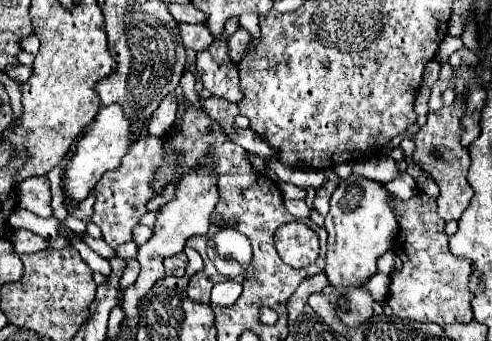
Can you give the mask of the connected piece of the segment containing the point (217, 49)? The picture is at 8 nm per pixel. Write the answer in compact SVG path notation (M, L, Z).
M216 39L210 49L196 55L196 73L200 75L204 89L212 95L224 97L232 103L238 103L244 97L240 91L238 63L232 63L226 39Z

